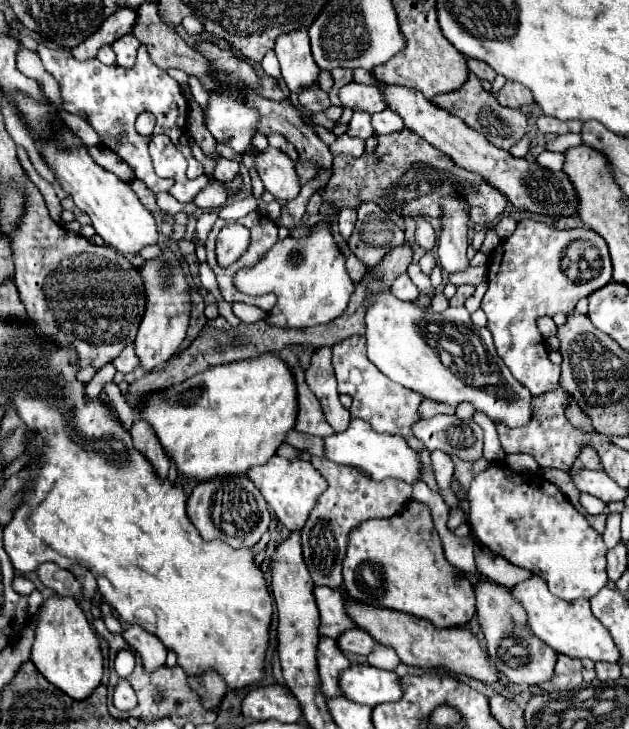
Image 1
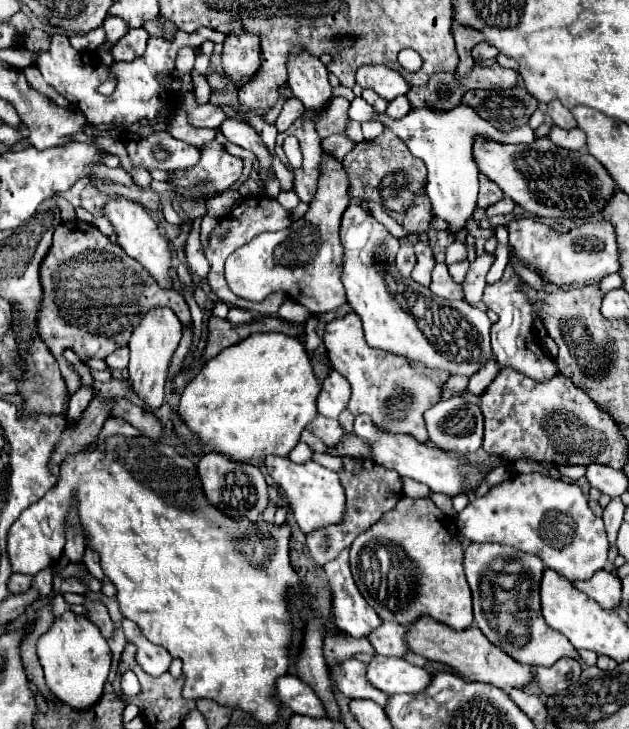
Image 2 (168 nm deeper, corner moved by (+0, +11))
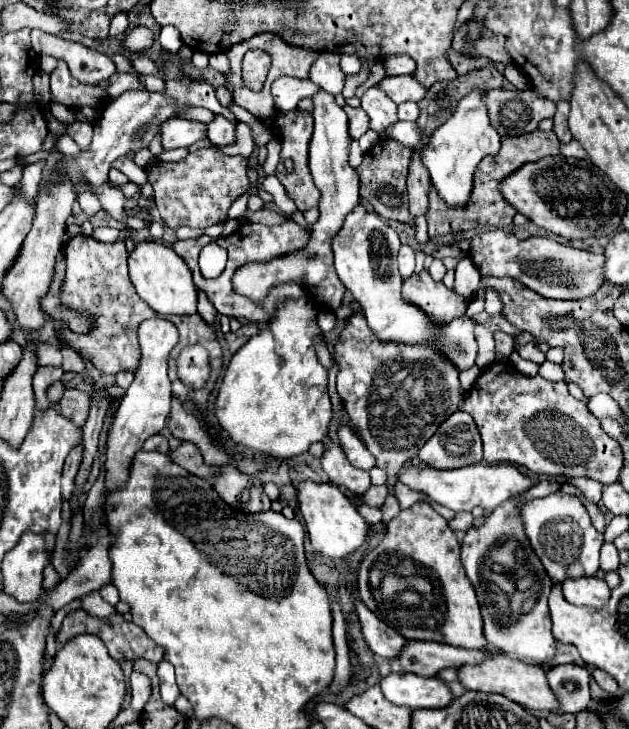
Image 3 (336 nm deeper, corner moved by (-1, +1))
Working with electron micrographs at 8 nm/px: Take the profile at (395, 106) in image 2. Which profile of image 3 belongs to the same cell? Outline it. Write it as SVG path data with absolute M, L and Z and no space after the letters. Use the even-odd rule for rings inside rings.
M405 102L399 106L399 120L409 120L415 122L419 116L419 108L415 102Z

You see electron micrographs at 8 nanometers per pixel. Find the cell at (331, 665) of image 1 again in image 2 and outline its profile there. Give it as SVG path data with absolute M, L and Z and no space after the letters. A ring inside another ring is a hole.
M348 658L342 664L334 664L330 668L332 680L340 694L344 694L346 698L368 698L368 700L374 700L376 704L384 706L388 696L384 692L376 690L366 680L364 672L366 672L366 664L356 658Z

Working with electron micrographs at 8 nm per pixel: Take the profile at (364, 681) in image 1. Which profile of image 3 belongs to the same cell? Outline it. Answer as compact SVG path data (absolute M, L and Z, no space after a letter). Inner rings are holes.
M391 674L381 680L385 698L397 706L411 710L419 708L445 708L453 702L449 686L439 678L423 678L417 674Z

